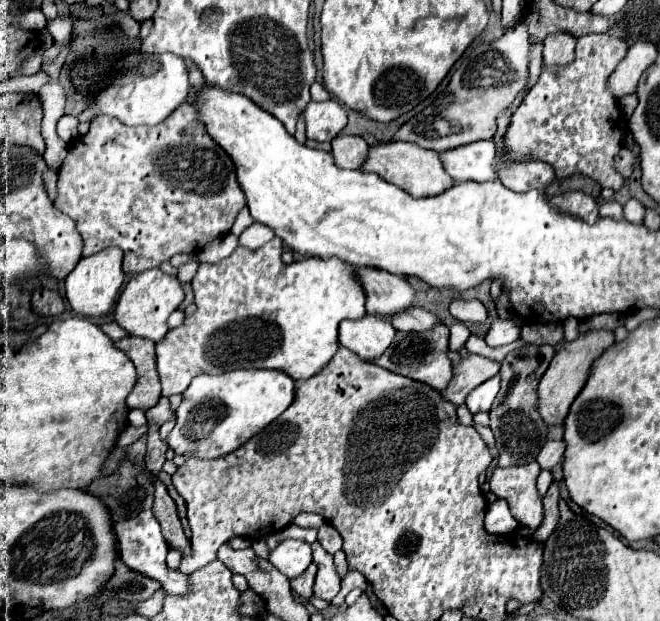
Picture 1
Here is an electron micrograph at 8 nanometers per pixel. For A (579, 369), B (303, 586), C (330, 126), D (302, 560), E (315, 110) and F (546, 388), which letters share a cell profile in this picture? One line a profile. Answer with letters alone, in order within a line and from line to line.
A F
B
C E
D

